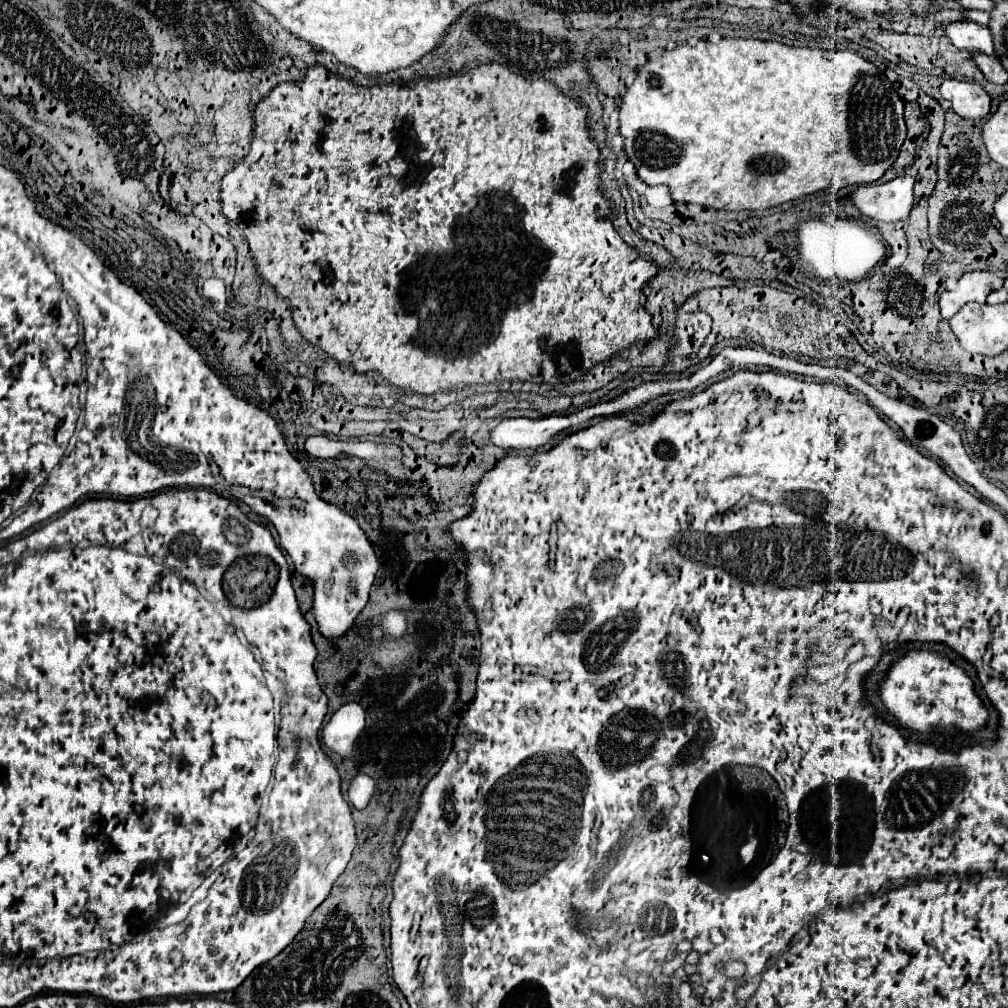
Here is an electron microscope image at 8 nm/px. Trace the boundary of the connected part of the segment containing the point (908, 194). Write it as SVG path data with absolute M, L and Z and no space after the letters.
M909 175L897 177L889 183L861 185L853 191L851 199L855 207L875 221L905 221L913 209L915 179Z

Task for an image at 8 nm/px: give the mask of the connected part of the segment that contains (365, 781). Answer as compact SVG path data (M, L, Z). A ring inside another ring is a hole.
M358 771L357 777L353 779L353 783L351 783L351 787L349 787L349 803L351 803L355 809L363 811L363 809L369 805L371 797L373 797L373 791L375 791L373 779L367 777L367 774Z

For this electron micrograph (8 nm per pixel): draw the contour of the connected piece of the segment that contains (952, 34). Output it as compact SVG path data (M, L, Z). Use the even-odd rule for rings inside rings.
M955 21L955 23L949 23L947 29L945 29L945 35L951 39L951 43L957 49L981 51L985 55L993 55L993 51L995 51L989 27L977 25L973 21Z

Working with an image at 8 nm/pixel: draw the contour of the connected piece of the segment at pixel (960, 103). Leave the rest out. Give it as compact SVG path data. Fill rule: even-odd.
M947 79L941 85L941 95L951 101L951 107L963 119L981 119L989 115L991 97L977 83Z

